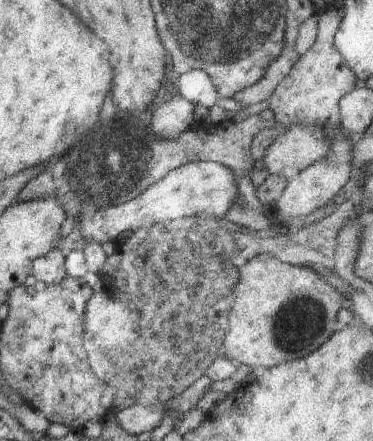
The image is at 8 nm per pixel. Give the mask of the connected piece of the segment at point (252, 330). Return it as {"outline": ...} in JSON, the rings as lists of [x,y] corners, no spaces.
{"outline":[[[272,254],[254,256],[247,264],[238,268],[240,279],[234,286],[236,298],[231,305],[228,319],[230,329],[223,339],[222,355],[237,365],[246,364],[255,371],[277,366],[285,360],[305,358],[309,352],[317,350],[323,342],[339,330],[337,313],[347,302],[330,282],[309,267],[282,262]]]}

